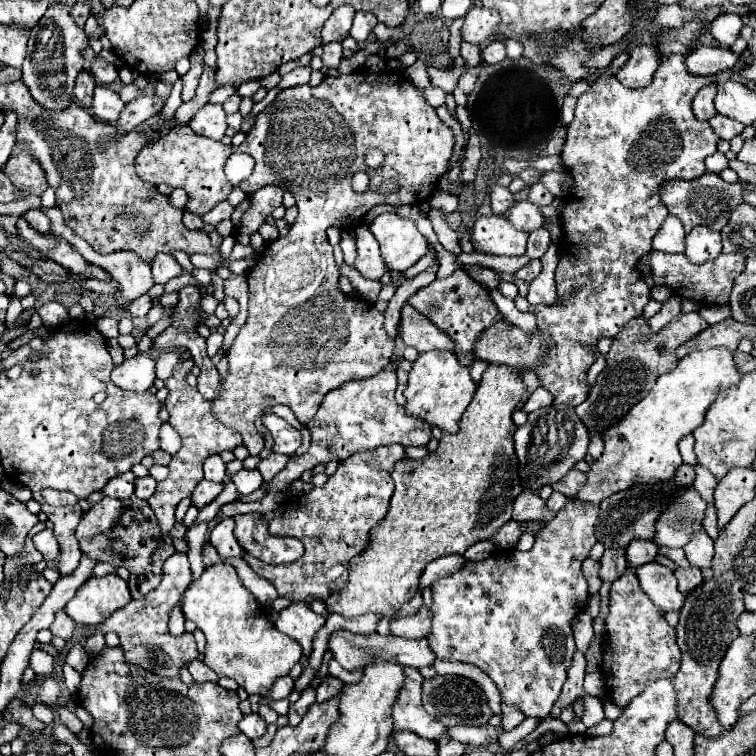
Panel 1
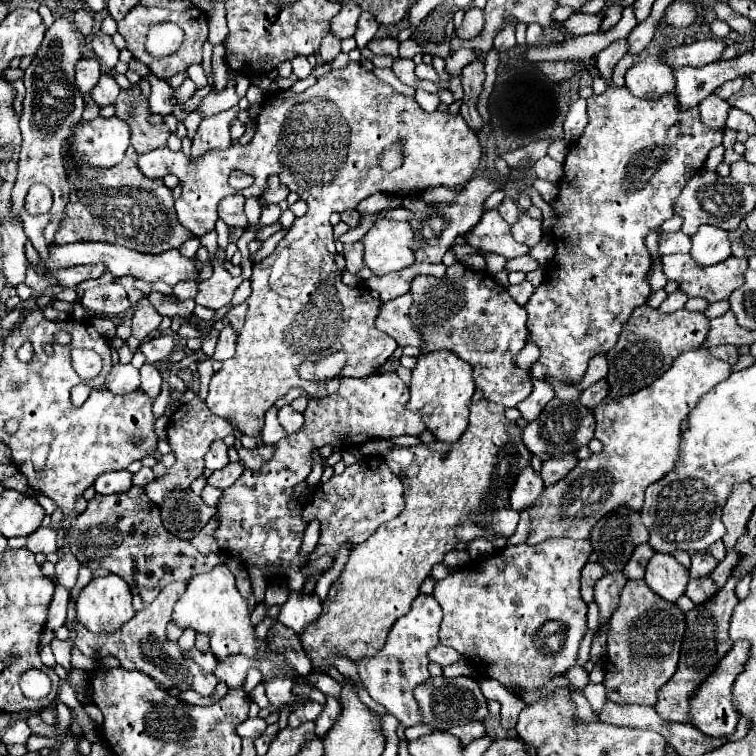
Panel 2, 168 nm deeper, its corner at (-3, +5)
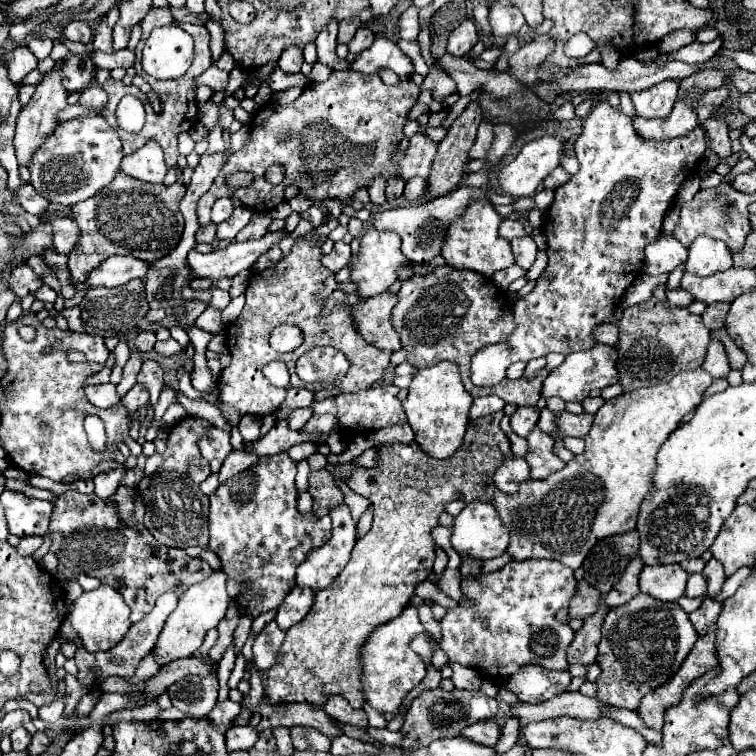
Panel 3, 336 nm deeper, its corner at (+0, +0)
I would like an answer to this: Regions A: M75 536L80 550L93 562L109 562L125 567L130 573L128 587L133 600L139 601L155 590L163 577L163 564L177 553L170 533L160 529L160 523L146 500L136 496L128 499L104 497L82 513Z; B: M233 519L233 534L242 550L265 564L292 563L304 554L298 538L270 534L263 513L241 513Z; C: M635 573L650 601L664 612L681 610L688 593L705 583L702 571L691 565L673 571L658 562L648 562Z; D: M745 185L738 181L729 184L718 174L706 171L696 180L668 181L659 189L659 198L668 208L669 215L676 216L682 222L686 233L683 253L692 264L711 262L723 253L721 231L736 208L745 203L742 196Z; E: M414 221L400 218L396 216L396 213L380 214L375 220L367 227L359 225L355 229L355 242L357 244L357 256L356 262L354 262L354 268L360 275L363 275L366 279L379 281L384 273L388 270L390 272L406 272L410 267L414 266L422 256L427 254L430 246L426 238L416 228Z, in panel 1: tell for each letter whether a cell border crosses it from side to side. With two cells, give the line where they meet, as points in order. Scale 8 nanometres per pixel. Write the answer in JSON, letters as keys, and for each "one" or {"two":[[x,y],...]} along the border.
{"A":"one","B":"one","C":{"two":[[674,571],[677,588],[682,594],[686,595]]},"D":{"two":[[720,231],[700,224],[686,233]]},"E":{"two":[[368,226],[369,231],[378,244],[380,257],[387,270]]}}

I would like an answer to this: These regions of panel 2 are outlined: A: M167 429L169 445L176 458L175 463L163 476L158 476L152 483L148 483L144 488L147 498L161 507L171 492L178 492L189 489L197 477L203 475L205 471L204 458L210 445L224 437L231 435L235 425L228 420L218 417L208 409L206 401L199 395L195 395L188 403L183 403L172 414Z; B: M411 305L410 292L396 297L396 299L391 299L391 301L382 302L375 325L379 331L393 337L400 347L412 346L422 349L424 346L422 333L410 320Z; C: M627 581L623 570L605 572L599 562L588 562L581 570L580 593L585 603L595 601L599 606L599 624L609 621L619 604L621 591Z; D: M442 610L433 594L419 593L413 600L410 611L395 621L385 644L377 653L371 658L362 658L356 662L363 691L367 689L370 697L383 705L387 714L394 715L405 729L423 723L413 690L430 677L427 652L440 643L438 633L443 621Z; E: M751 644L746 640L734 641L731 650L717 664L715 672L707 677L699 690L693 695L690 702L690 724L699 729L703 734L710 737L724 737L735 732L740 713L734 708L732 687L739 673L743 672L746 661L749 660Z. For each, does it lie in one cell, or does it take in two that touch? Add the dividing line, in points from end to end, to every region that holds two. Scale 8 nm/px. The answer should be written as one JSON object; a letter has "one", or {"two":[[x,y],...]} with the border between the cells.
{"A":"one","B":"one","C":{"two":[[606,572],[593,587],[594,600]]},"D":"one","E":"one"}

